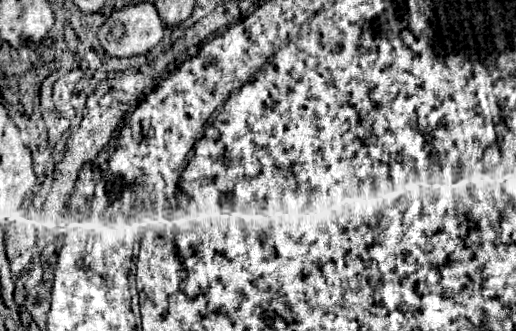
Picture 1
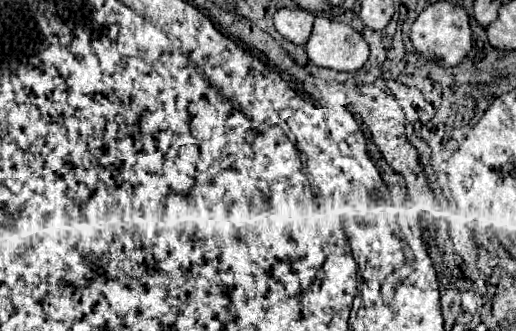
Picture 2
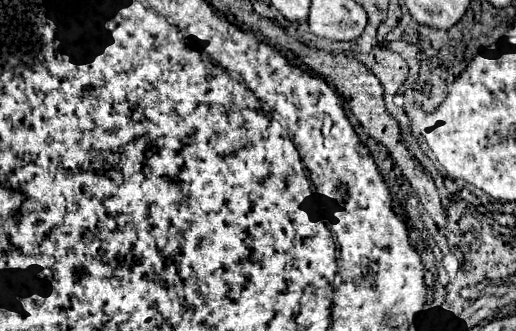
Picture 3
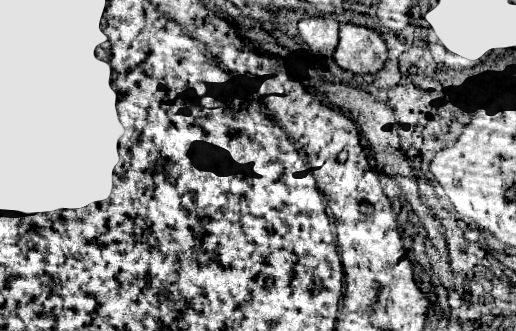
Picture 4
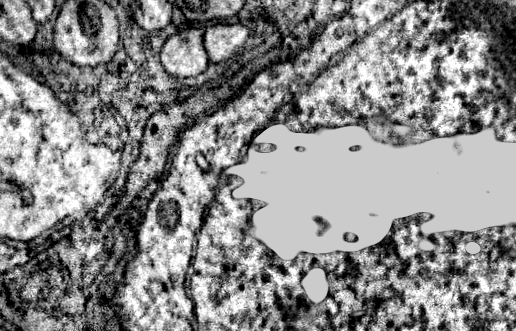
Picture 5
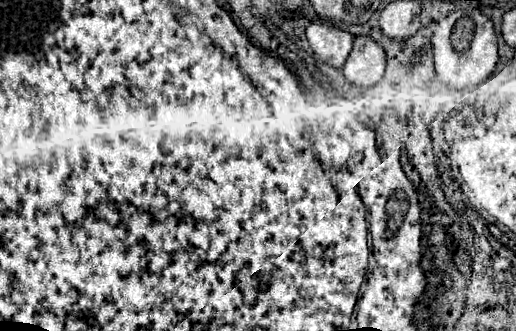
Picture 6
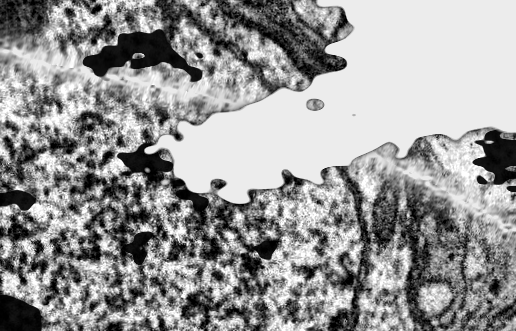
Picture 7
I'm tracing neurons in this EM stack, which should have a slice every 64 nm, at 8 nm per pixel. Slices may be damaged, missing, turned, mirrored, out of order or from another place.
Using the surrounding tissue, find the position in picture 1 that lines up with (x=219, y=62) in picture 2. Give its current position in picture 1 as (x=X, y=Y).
(x=249, y=52)

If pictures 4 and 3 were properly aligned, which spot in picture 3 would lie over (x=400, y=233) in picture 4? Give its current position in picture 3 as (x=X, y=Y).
(x=388, y=201)

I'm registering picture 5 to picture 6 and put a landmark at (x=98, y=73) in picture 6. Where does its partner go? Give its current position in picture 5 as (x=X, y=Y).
(x=448, y=103)

